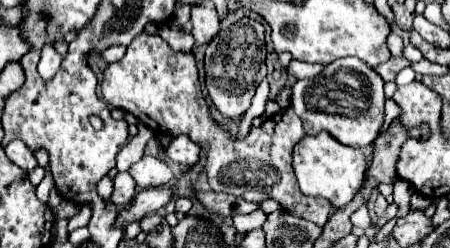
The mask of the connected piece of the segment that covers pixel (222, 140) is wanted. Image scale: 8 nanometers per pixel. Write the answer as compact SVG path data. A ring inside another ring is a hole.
M158 34L136 36L124 58L108 64L102 94L110 106L134 114L154 132L190 136L206 154L206 176L214 192L242 196L246 190L258 190L276 200L280 208L290 214L302 216L318 226L326 224L332 204L326 198L304 196L292 172L292 148L304 136L304 128L290 106L264 120L262 126L252 126L246 138L232 138L232 134L210 116L210 108L200 90L194 56L190 52L174 52Z

